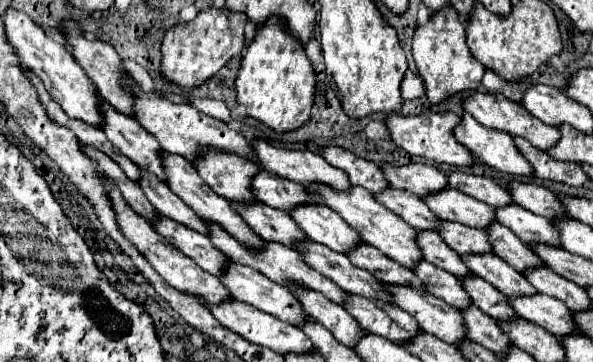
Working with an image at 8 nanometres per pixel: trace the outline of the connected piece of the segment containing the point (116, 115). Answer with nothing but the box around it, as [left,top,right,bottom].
[103,104,165,180]

